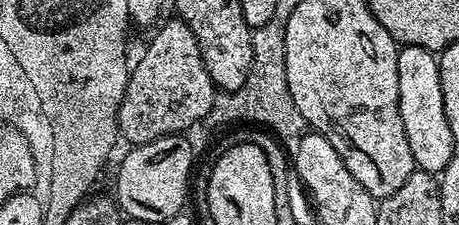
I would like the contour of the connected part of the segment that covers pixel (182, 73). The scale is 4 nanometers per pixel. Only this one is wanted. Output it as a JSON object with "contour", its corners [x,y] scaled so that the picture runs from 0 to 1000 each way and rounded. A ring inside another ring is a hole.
{"contour":[[[386,71],[359,98],[336,138],[303,280],[283,298],[272,427],[259,467],[259,613],[285,649],[407,587],[423,542],[458,511],[473,431],[473,387],[447,302],[429,160],[420,160],[412,107]]]}

